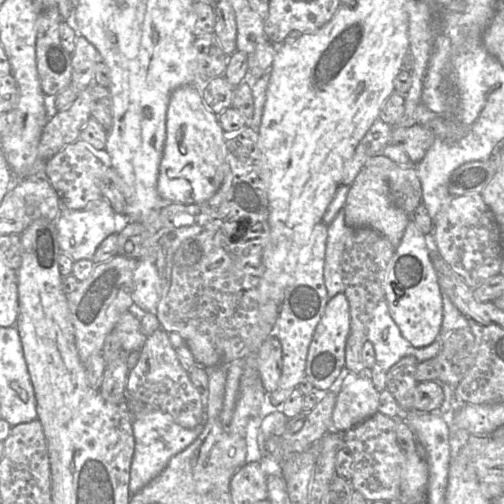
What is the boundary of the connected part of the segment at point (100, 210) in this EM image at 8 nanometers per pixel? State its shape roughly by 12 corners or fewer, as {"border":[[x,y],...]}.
{"border":[[106,198],[82,210],[62,207],[55,220],[60,249],[92,260],[116,233]]}

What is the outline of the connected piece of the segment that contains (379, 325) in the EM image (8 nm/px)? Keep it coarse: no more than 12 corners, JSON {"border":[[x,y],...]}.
{"border":[[385,299],[373,310],[366,337],[386,372],[406,356],[438,355],[443,339],[412,346],[401,335]]}

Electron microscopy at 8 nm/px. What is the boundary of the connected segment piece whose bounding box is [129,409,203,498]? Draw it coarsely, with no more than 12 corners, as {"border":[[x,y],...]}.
{"border":[[159,409],[132,416],[130,498],[193,443],[184,428]]}

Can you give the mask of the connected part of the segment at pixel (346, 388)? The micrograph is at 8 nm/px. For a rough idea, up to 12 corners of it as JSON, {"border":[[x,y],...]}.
{"border":[[345,372],[331,429],[346,432],[378,412],[368,375]]}

